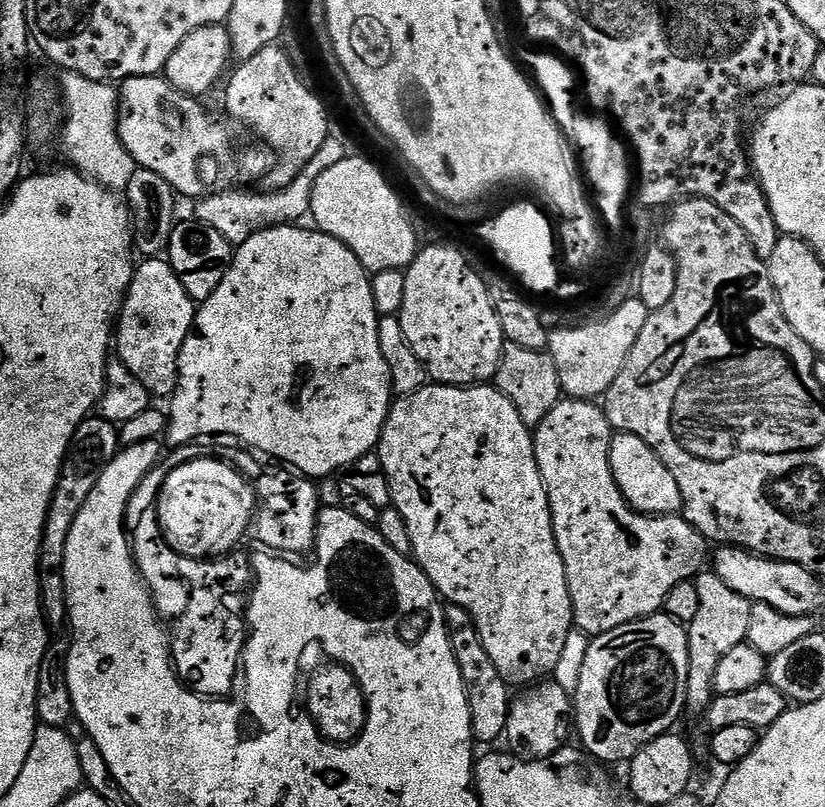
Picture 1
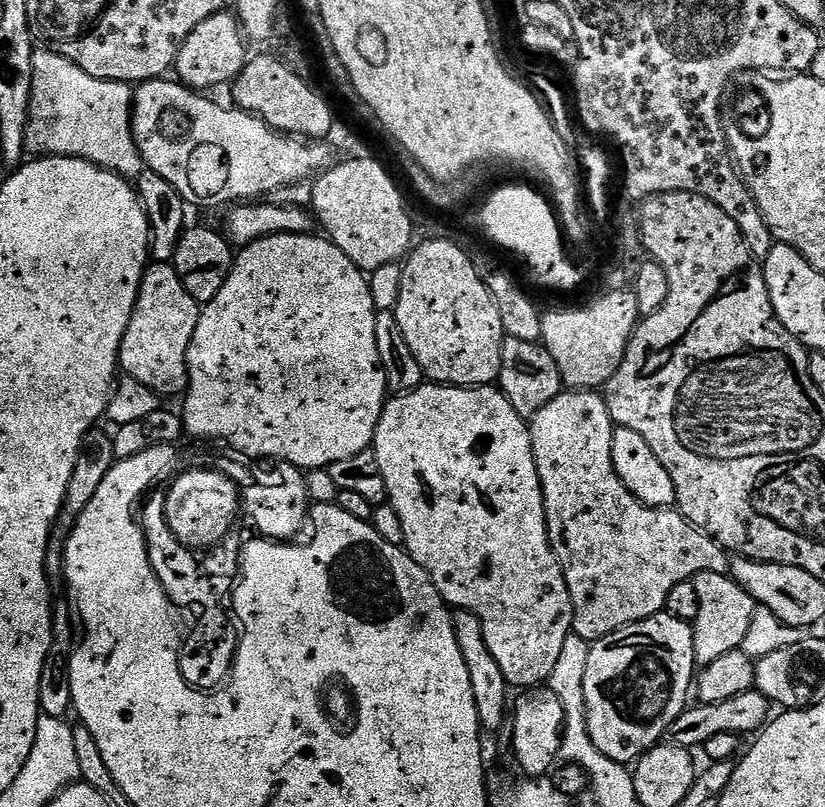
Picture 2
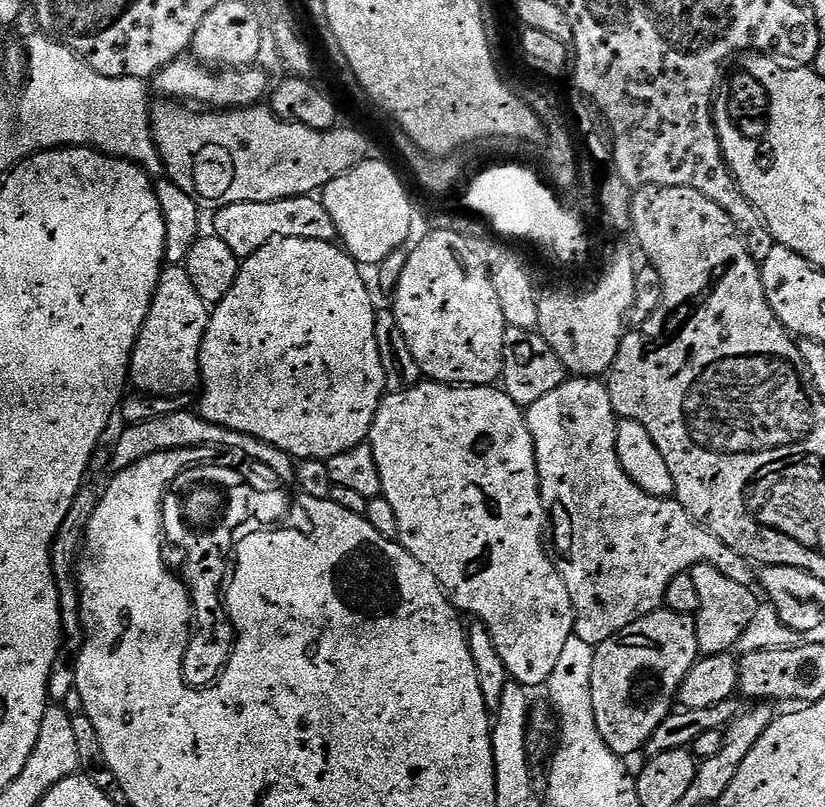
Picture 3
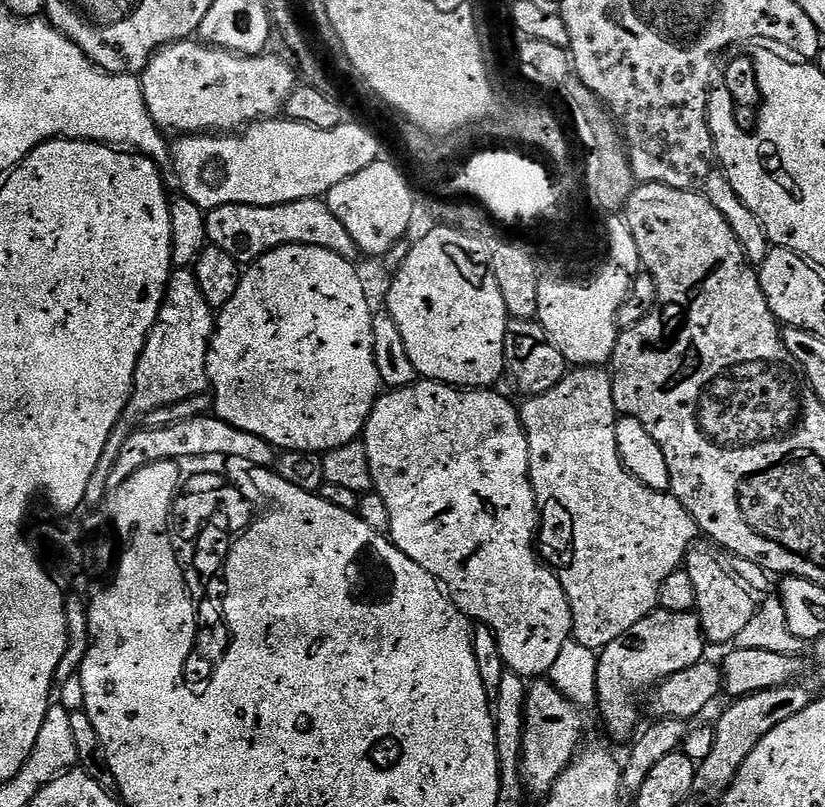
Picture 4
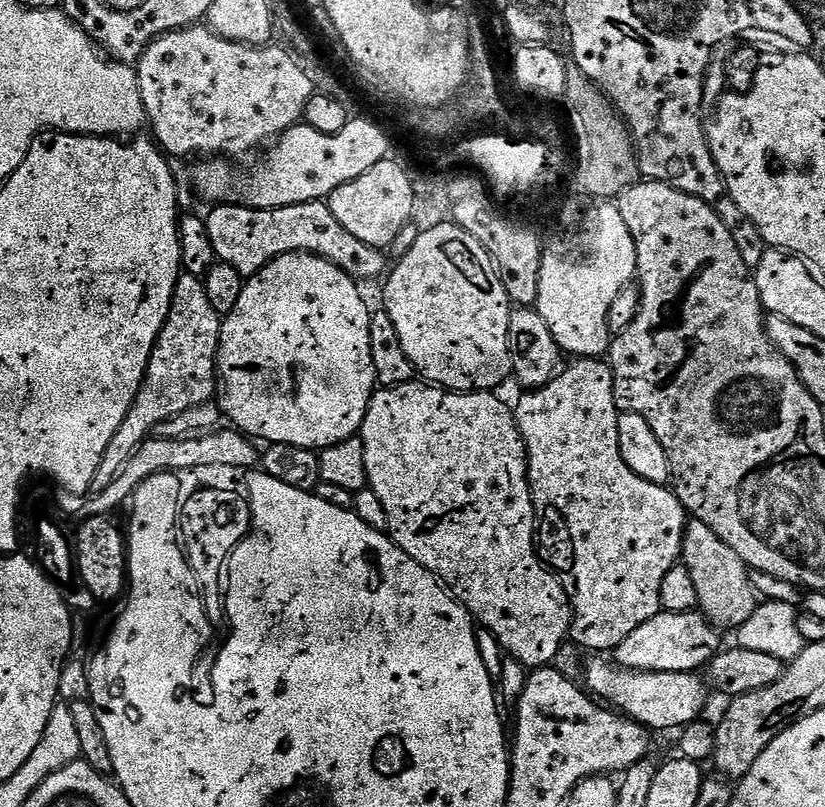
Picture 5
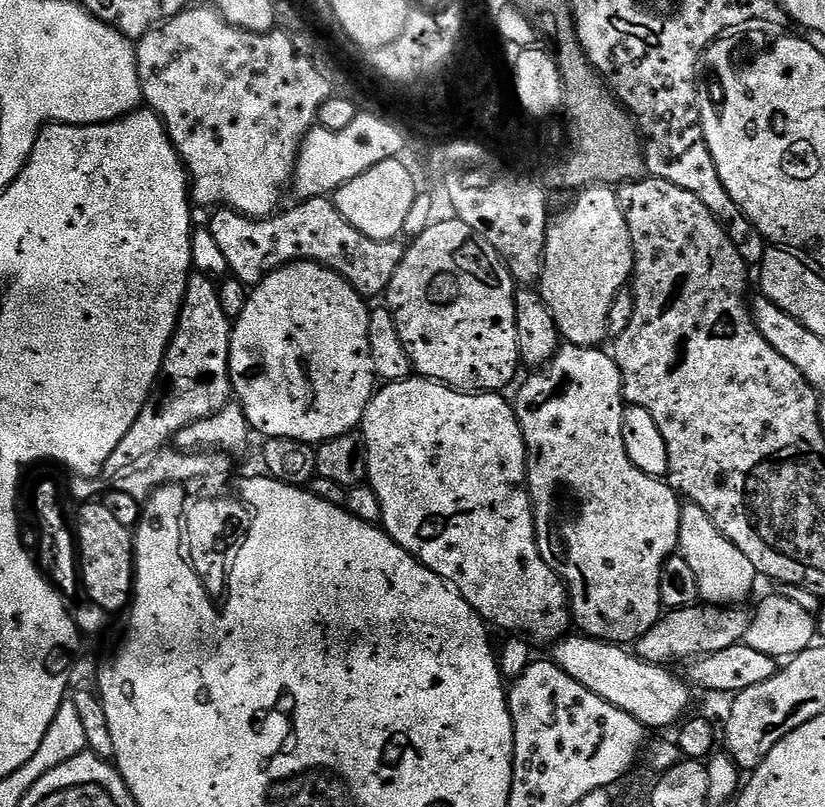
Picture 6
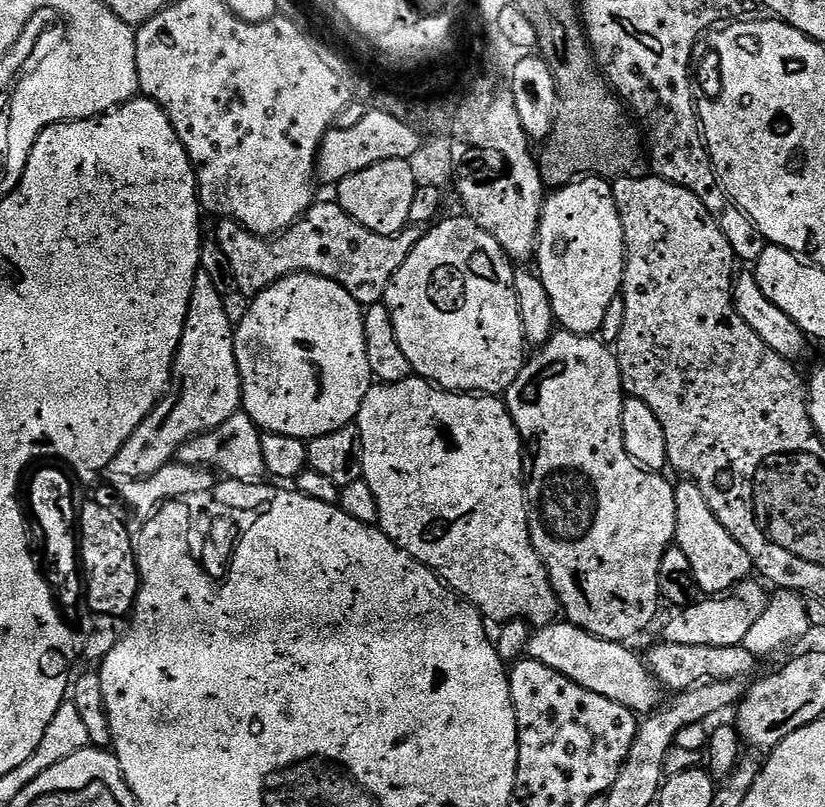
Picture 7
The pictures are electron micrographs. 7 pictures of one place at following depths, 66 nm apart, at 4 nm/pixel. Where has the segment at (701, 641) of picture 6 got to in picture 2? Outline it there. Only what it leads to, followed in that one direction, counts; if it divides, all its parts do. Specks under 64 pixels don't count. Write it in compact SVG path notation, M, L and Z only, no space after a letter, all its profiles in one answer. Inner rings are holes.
M666 610L595 641L586 662L590 742L619 764L628 766L639 760L667 737L674 718L689 707L697 675L692 624Z

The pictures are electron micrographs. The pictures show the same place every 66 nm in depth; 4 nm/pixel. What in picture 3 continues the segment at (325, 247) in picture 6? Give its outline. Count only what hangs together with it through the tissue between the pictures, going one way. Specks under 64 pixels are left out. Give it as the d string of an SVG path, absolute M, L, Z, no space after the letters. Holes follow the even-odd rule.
M291 196L274 202L234 202L215 209L211 231L226 242L236 257L243 258L262 250L274 238L310 238L310 242L333 242L336 227L326 214L323 199L311 196Z

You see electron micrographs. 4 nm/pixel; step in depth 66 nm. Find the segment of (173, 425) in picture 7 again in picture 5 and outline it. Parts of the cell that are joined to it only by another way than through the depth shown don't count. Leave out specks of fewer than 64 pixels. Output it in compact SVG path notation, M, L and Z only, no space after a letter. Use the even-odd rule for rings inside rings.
M182 274L176 283L170 314L156 339L138 398L134 398L134 406L130 406L126 422L118 426L118 434L110 438L110 446L106 446L106 454L102 454L102 462L92 479L93 493L98 494L110 486L120 467L136 453L140 444L155 433L157 426L191 407L202 406L217 395L216 355L220 345L221 323L222 316L215 312L207 297L205 281L198 276Z

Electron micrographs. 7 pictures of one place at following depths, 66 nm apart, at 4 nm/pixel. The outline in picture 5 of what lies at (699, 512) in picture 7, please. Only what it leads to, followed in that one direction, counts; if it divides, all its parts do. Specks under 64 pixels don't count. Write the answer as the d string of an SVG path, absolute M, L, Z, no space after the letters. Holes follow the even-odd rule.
M689 519L684 525L684 550L682 563L690 570L690 579L698 589L698 608L705 620L717 630L735 630L754 614L758 594L752 588L747 564L706 526L706 522Z

